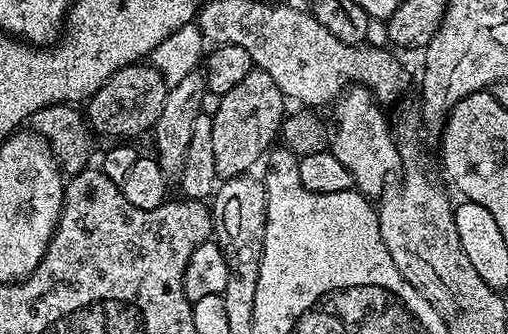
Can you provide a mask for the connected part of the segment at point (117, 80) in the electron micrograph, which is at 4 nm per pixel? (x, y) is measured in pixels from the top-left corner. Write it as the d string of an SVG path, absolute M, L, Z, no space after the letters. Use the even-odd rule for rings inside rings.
M134 63L125 65L95 95L90 97L84 106L83 113L87 118L90 130L94 134L102 133L105 137L113 139L135 139L140 133L148 134L153 124L159 119L163 111L163 103L169 94L163 75L149 63Z

